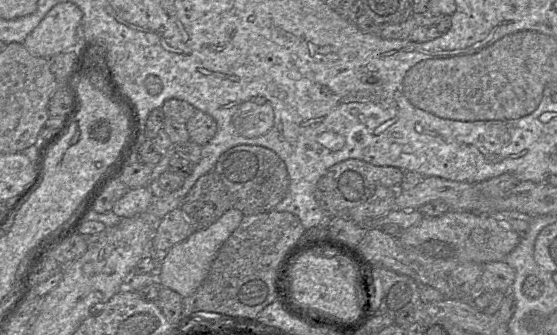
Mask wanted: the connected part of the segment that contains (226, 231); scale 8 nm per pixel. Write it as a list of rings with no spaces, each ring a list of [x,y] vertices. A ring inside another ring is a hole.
[[[231,208],[208,228],[194,231],[185,240],[173,245],[160,264],[159,270],[156,271],[156,281],[162,287],[177,292],[183,298],[192,295],[206,278],[221,247],[239,226],[243,217],[244,214],[240,210]]]

